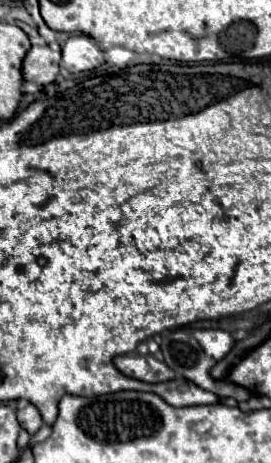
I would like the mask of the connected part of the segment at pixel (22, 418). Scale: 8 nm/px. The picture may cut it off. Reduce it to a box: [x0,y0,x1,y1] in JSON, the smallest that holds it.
[17,404,43,434]

